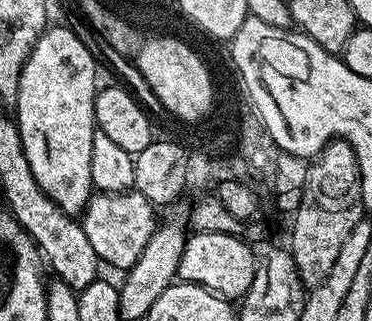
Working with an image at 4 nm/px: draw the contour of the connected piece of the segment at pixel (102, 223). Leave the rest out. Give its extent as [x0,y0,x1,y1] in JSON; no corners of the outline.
[79,190,159,272]

